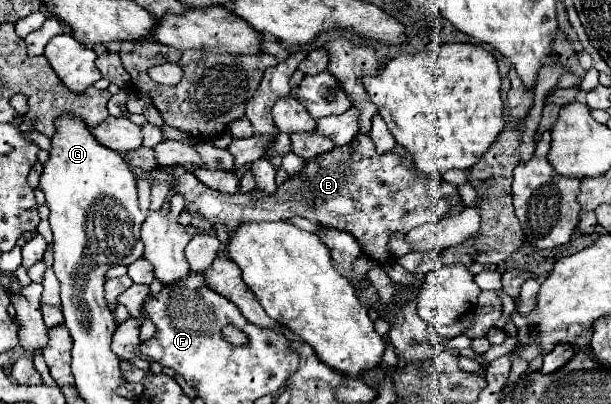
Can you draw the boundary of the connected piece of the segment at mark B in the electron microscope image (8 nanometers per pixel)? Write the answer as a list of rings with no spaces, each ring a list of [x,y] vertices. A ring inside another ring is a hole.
[[[359,135],[349,145],[335,147],[325,155],[309,159],[303,171],[279,185],[277,193],[271,197],[259,193],[257,189],[251,195],[227,195],[221,191],[213,191],[181,165],[167,169],[157,167],[151,171],[149,179],[155,183],[167,183],[175,193],[183,195],[183,209],[191,215],[201,215],[211,223],[223,223],[229,229],[239,223],[285,221],[293,215],[301,215],[321,227],[347,231],[357,239],[357,243],[361,243],[363,253],[379,265],[389,261],[387,241],[393,231],[407,233],[413,227],[439,221],[441,215],[451,207],[461,205],[455,185],[443,179],[439,181],[419,175],[393,151],[377,155],[369,135]]]

